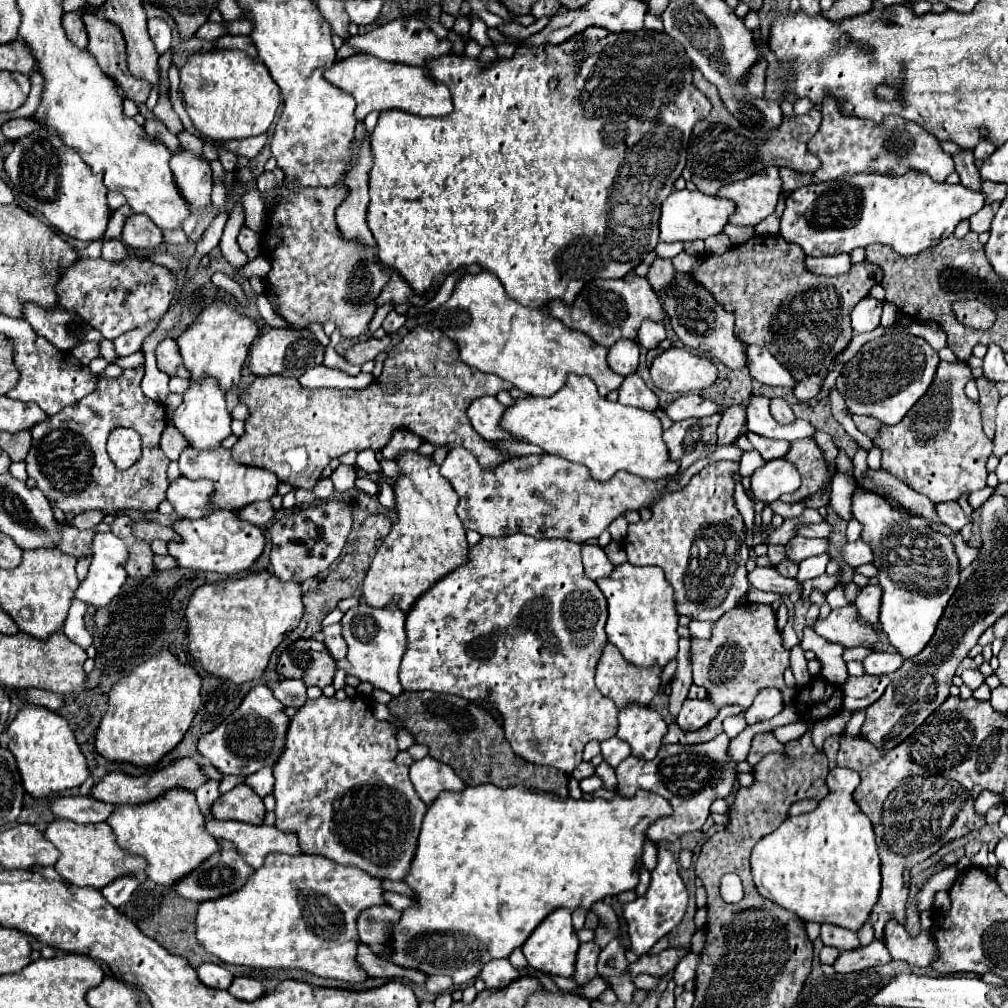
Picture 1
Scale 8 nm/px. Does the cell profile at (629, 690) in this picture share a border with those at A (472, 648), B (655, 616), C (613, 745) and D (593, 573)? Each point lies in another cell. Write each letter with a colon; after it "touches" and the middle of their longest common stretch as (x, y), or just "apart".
A: touches (595, 682)
B: touches (629, 660)
C: apart
D: apart

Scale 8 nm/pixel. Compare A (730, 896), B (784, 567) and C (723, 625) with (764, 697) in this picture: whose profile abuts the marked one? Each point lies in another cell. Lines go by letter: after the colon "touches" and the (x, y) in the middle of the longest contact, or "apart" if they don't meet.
A: apart
B: apart
C: touches (765, 689)

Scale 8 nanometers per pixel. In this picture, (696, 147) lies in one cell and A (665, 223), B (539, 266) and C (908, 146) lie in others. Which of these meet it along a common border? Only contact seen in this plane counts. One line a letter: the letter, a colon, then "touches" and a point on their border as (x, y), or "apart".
A: touches (705, 193)
B: touches (709, 105)
C: touches (808, 143)

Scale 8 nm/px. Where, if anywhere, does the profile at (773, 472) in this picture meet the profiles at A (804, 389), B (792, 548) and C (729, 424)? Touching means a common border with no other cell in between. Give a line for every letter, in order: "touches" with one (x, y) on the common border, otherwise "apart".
A: apart
B: apart
C: apart

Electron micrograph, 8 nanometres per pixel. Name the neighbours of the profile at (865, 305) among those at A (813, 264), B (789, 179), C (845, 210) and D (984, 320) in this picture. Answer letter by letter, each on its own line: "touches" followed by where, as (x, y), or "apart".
A: apart
B: apart
C: apart
D: apart

